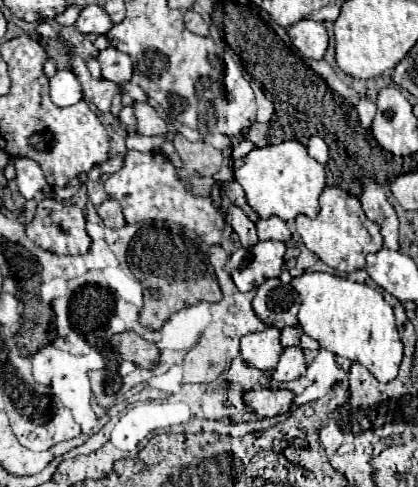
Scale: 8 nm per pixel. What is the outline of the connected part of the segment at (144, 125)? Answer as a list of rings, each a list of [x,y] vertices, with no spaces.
[[[135,102],[135,116],[137,116],[137,132],[143,136],[165,136],[167,122],[157,114],[151,104]]]

